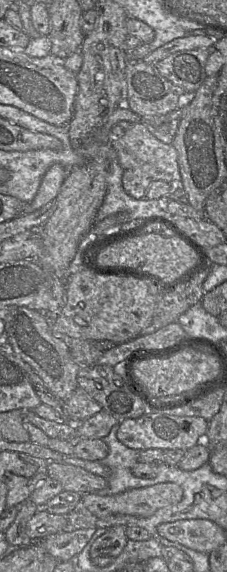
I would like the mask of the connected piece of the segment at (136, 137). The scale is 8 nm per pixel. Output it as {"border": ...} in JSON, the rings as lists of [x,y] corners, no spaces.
{"border":[[[140,120],[124,132],[117,140],[111,141],[111,146],[115,150],[119,164],[125,169],[135,169],[141,171],[151,180],[162,180],[168,182],[173,188],[180,186],[181,175],[178,165],[178,155],[172,144],[166,144],[158,140],[150,131],[150,127]]]}

